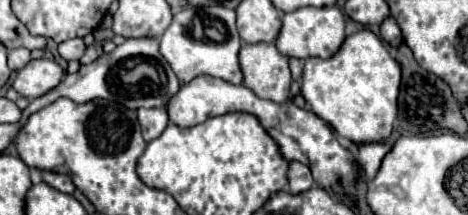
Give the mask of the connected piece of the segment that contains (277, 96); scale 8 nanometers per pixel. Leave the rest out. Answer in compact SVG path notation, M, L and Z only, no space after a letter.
M273 43L243 45L239 63L245 75L245 87L257 97L275 103L285 103L289 99L291 71L287 57L281 55Z

